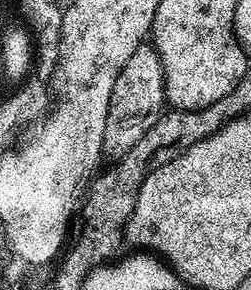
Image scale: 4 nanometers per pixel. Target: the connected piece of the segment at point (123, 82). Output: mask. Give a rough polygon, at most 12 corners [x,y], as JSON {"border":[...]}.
{"border":[[151,45],[126,60],[106,108],[103,157],[126,156],[166,109]]}

